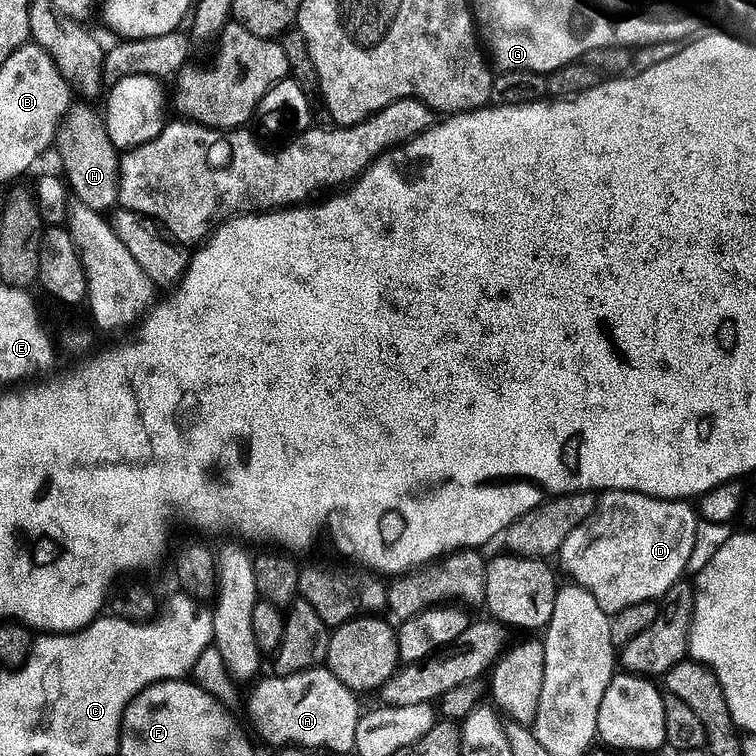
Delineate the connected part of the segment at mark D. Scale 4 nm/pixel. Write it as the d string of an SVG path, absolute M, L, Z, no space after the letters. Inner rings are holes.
M622 491L605 492L600 496L594 520L586 523L580 531L575 531L564 547L573 554L579 554L583 548L592 548L592 580L596 580L596 588L588 591L593 596L604 596L604 604L624 604L624 607L630 608L661 601L674 585L681 583L694 551L699 523L697 509L690 506L668 505ZM608 596L624 596L624 600L608 600Z

